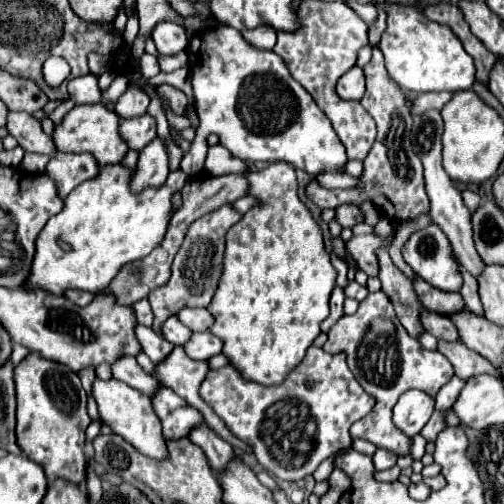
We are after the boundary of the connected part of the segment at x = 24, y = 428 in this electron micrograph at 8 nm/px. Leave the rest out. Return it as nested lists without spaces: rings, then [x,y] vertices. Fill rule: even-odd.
[[[29,352],[15,368],[13,380],[17,396],[17,442],[23,454],[41,464],[49,480],[65,478],[81,484],[87,468],[83,454],[85,430],[91,418],[87,414],[85,390],[81,388],[79,376],[59,362],[49,362],[41,358],[41,354]]]

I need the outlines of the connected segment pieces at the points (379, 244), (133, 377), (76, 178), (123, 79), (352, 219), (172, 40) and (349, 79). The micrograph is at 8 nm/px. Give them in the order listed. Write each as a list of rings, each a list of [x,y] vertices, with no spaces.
[[[365,234],[365,236],[353,236],[345,248],[347,252],[357,260],[359,268],[367,274],[367,276],[377,276],[379,274],[379,262],[377,262],[377,250],[379,248],[387,248],[389,242],[385,242],[381,236],[373,234]]]
[[[123,356],[121,360],[117,360],[113,364],[113,378],[125,382],[127,386],[133,386],[135,390],[141,390],[143,394],[147,394],[149,398],[153,398],[153,394],[157,394],[159,390],[159,382],[153,380],[149,376],[133,356]]]
[[[57,152],[47,164],[47,174],[57,182],[57,192],[61,198],[65,198],[81,182],[93,178],[97,172],[99,164],[91,154]]]
[[[116,75],[110,86],[102,91],[102,97],[109,101],[116,102],[119,96],[126,90],[128,83],[129,80],[125,75]]]
[[[343,204],[337,208],[337,222],[343,228],[353,228],[355,224],[359,224],[363,220],[365,220],[365,216],[359,210],[359,206],[355,206],[355,204]]]
[[[157,22],[151,38],[157,46],[157,52],[161,54],[177,54],[179,50],[187,48],[187,36],[185,30],[173,22]]]
[[[353,66],[353,70],[347,70],[339,82],[337,82],[337,94],[347,100],[361,100],[365,94],[365,74],[359,66]]]

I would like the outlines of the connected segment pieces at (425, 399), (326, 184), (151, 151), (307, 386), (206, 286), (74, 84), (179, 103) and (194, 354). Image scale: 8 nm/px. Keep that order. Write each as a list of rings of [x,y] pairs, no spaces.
[[[409,390],[401,394],[399,402],[393,408],[393,422],[407,436],[415,436],[423,430],[433,414],[435,398],[423,390]]]
[[[321,174],[317,182],[326,189],[347,189],[356,187],[359,181],[353,176],[343,174]]]
[[[155,138],[139,152],[135,176],[131,180],[133,192],[141,192],[147,186],[161,186],[167,180],[167,144],[163,138]]]
[[[315,346],[307,350],[301,364],[277,386],[249,382],[237,368],[223,366],[207,374],[199,394],[227,428],[253,448],[257,462],[267,472],[289,482],[303,480],[325,458],[351,446],[351,424],[367,416],[375,404],[347,368],[345,354],[331,356]]]
[[[227,204],[227,206],[221,206],[219,210],[207,214],[207,216],[203,216],[197,222],[191,224],[191,228],[185,236],[185,242],[183,242],[183,246],[179,248],[179,252],[173,260],[169,282],[165,286],[159,286],[159,288],[151,290],[149,296],[147,296],[147,300],[153,308],[153,314],[155,314],[153,328],[159,336],[163,336],[161,334],[163,322],[169,316],[175,316],[181,308],[185,308],[185,306],[207,308],[209,306],[209,302],[213,300],[213,294],[217,290],[221,270],[223,270],[221,258],[223,258],[223,250],[225,250],[225,234],[239,218],[241,218],[241,214],[231,204]]]
[[[87,74],[87,76],[79,76],[67,82],[67,92],[69,98],[75,104],[95,104],[101,102],[101,90],[97,86],[97,76]]]
[[[163,84],[163,86],[157,86],[157,92],[159,92],[159,96],[161,96],[161,98],[167,98],[167,100],[169,100],[169,106],[171,106],[173,114],[179,114],[179,116],[183,116],[183,114],[185,114],[187,98],[185,98],[185,94],[183,94],[181,90],[177,90],[177,88],[173,88],[173,86]]]
[[[195,332],[183,348],[193,360],[209,360],[211,356],[223,352],[223,342],[211,332]]]

